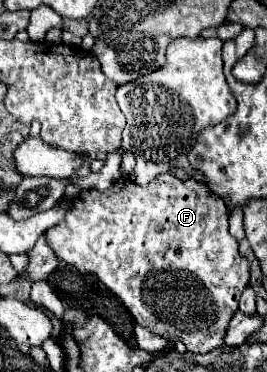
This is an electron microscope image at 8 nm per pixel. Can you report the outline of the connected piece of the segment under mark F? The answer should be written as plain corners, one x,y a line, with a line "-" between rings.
163,173
163,175
159,175
159,179
151,181
145,187
133,183
131,179
119,179
107,191
81,191
73,199
73,207
69,209
67,217
59,225
47,229
47,241
49,241
49,245
55,251
55,255
61,261
65,261
67,265
73,265
81,273
93,273
93,275
97,275
105,283
105,287
109,291
113,291
123,301
123,305
131,311
131,315
135,317
135,321
139,325
147,327
155,335
165,337
171,343
183,341
185,347
191,353
207,353
207,351
213,351
215,347
221,347
223,345
223,339
225,339
225,331
229,327
229,321
235,315
235,311
239,309
239,297
241,297
243,289
249,285
249,263
247,263
245,257
239,255
239,251
237,251
237,239
229,235
229,229
227,227
229,225
227,225
225,205
221,201
217,201
207,191
207,187
203,183
199,183
195,179
179,179
173,173

